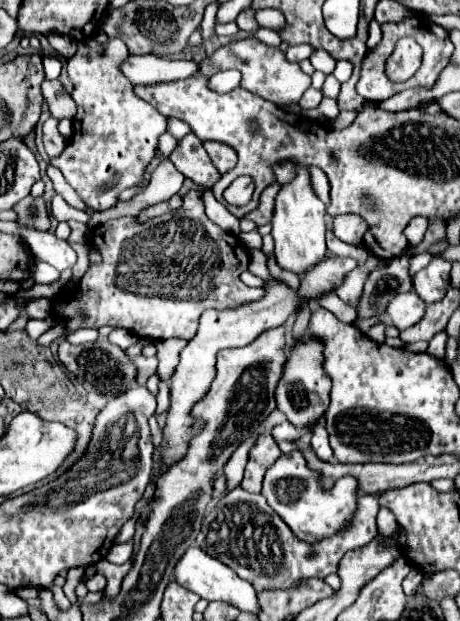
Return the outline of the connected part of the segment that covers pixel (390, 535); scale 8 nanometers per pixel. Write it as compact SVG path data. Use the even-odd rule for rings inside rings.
M387 508L379 510L379 514L377 514L377 526L379 526L379 534L383 536L383 540L393 540L395 538L397 522L395 522L395 516Z

